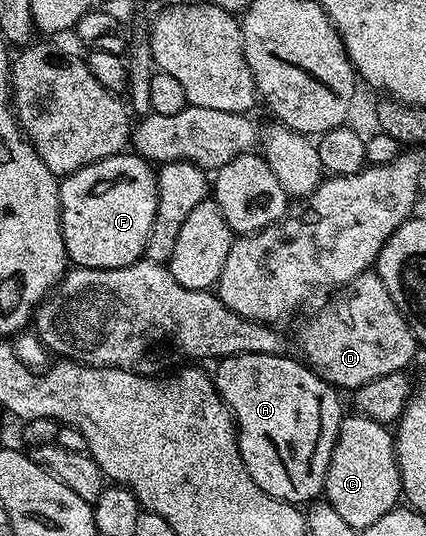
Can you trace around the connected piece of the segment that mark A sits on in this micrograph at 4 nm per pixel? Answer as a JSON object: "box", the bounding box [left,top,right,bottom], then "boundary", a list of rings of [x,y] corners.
{"box":[216,354,343,505],"boundary":[[[288,354],[229,355],[216,364],[221,399],[233,412],[237,444],[247,473],[271,497],[309,505],[325,490],[325,474],[343,418],[338,388]]]}

